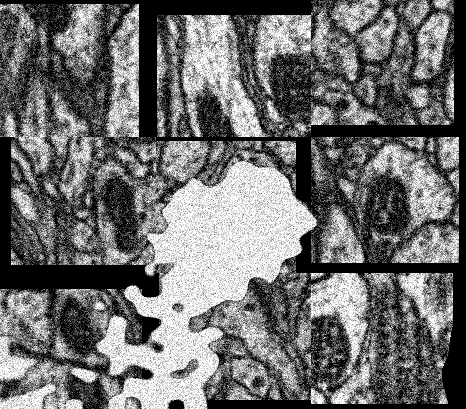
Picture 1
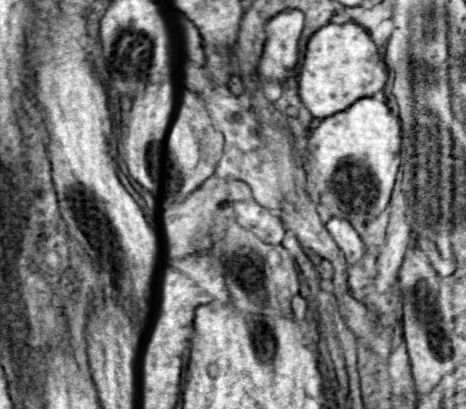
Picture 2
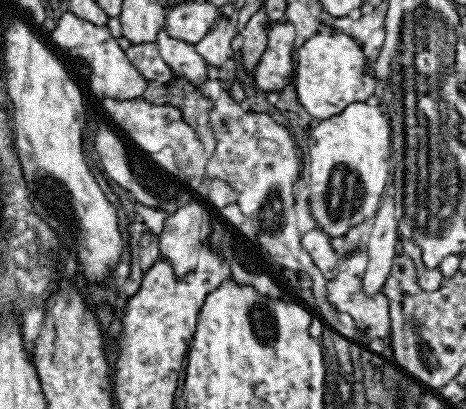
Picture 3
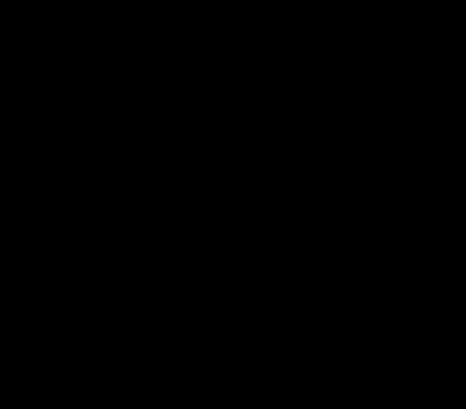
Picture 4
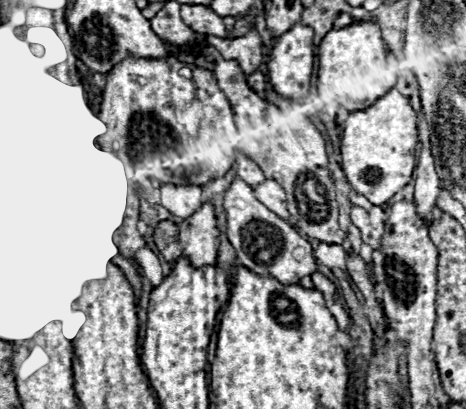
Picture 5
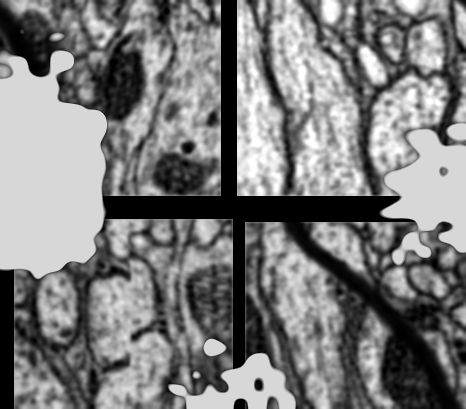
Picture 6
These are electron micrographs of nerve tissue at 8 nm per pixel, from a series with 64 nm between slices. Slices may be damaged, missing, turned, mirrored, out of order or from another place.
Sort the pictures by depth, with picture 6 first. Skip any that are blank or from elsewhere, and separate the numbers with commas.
6, 5, 3, 2, 1

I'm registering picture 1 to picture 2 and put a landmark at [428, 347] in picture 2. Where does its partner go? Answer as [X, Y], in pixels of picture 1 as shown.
[117, 239]

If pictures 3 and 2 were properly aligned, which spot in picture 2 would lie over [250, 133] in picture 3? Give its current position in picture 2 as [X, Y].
[254, 130]

